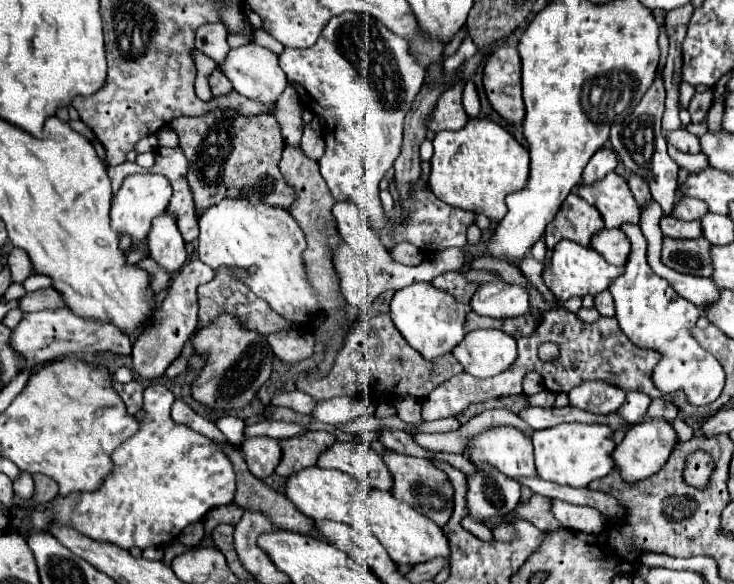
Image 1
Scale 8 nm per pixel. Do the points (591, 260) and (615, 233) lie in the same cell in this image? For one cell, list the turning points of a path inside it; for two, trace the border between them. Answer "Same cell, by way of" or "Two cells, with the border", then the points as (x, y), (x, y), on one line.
Two cells, with the border (589, 246), (596, 250), (596, 252), (599, 252), (606, 259), (607, 263), (613, 264), (614, 266), (623, 267)

